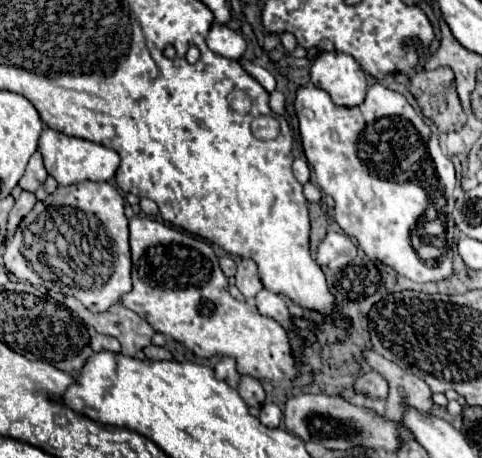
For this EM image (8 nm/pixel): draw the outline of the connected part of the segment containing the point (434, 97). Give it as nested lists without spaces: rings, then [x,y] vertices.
[[[446,66],[436,68],[436,70],[420,70],[410,78],[410,92],[418,102],[418,108],[426,118],[430,118],[440,132],[450,132],[450,130],[460,130],[466,122],[466,114],[460,106],[456,88],[454,88],[454,72]]]

